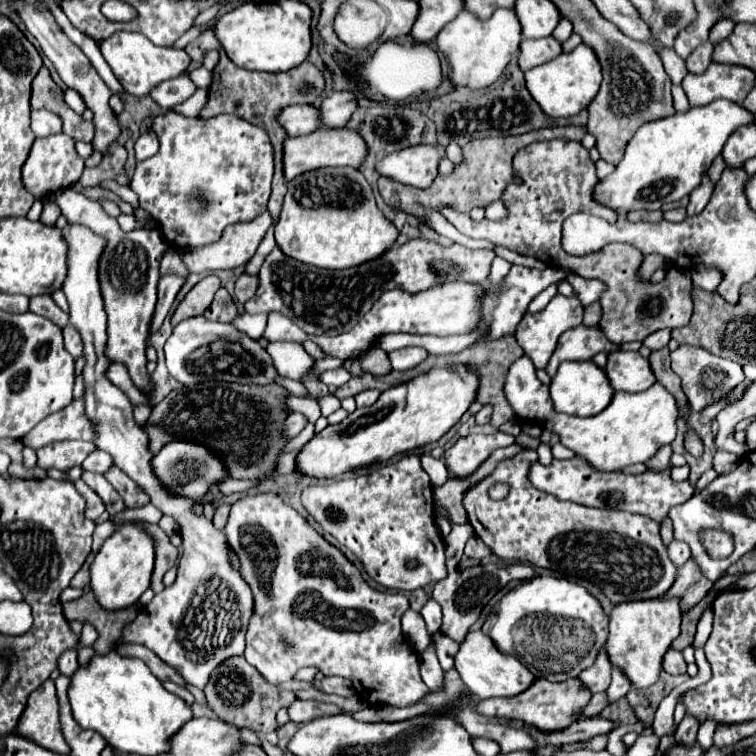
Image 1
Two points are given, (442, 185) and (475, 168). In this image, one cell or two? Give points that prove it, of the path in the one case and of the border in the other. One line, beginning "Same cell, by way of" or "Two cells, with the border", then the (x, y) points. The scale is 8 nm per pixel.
Same cell, by way of (459, 184)

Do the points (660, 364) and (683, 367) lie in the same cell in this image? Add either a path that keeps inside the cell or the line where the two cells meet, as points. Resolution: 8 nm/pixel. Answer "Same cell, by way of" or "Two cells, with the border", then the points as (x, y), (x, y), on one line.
Two cells, with the border (670, 352), (671, 368), (681, 379), (681, 386), (683, 387), (683, 392), (687, 395), (690, 406)

